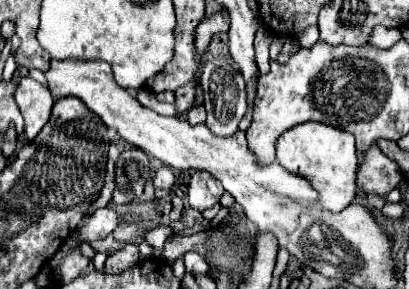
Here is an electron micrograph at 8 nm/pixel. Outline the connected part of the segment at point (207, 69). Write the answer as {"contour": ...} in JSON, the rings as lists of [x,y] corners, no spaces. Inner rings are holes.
{"contour":[[[214,56],[204,62],[200,86],[204,90],[204,108],[206,108],[206,124],[216,132],[216,136],[230,136],[238,130],[238,122],[246,114],[244,104],[244,80],[240,76],[240,70],[236,64],[232,64],[232,58],[228,56]]]}

